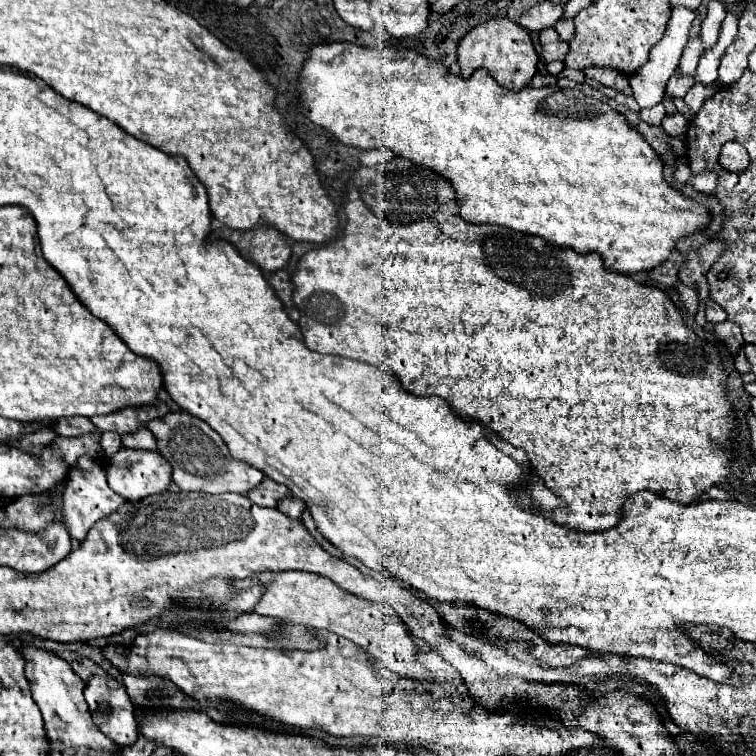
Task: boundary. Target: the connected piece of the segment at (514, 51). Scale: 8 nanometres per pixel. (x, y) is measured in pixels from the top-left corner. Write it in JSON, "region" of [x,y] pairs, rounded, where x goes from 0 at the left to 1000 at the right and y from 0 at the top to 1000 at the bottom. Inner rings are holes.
{"region":[[[671,22],[649,25],[649,28],[642,28],[642,30],[626,36],[618,44],[618,49],[610,52],[604,70],[607,70],[610,99],[615,104],[623,102],[623,97],[628,91],[642,89],[655,102],[657,110],[663,110],[665,115],[679,118],[679,120],[687,120],[702,110],[705,99],[710,97],[710,83],[713,83],[713,75],[708,70],[700,44],[689,33],[684,33],[681,28],[676,28]]]}

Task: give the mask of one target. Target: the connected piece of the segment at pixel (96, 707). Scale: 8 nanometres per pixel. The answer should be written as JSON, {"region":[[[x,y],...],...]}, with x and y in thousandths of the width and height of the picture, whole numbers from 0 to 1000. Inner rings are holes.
{"region":[[[123,896],[112,909],[112,927],[126,959],[155,985],[179,985],[184,970],[176,930],[163,903],[147,896]]]}

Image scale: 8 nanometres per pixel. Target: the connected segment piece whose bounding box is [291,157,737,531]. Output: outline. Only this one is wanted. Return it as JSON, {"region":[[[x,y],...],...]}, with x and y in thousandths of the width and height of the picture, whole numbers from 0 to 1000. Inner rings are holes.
{"region":[[[522,208],[499,221],[478,221],[470,226],[470,231],[464,231],[462,242],[470,242],[467,247],[472,258],[454,272],[459,287],[454,308],[433,324],[406,332],[396,343],[393,358],[385,368],[390,377],[388,401],[401,414],[396,419],[396,433],[401,438],[401,451],[406,438],[406,459],[411,464],[483,478],[504,488],[512,488],[515,483],[538,520],[578,522],[594,533],[602,549],[612,554],[628,554],[647,565],[665,583],[692,594],[697,599],[702,623],[718,634],[726,649],[750,665],[747,671],[735,672],[721,681],[731,692],[758,702],[798,702],[813,697],[827,660],[843,649],[864,649],[874,657],[909,668],[917,665],[935,644],[951,642],[959,634],[962,618],[967,612],[967,597],[959,594],[959,586],[970,581],[970,570],[975,565],[970,557],[967,530],[956,512],[962,504],[962,493],[956,488],[959,483],[948,462],[930,454],[906,430],[901,411],[890,403],[880,385],[848,377],[813,358],[803,358],[787,335],[766,337],[753,327],[737,327],[716,313],[694,311],[663,298],[618,295],[607,287],[602,250],[594,247],[583,231],[575,231],[565,221],[554,221],[538,210]],[[512,237],[517,253],[517,313],[530,313],[520,319],[517,335],[512,335]]]}

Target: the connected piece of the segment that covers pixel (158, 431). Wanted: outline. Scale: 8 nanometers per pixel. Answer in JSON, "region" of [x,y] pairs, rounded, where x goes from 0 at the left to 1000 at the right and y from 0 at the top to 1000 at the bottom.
{"region":[[[221,546],[213,554],[194,560],[194,567],[208,581],[208,597],[226,612],[229,636],[242,649],[274,649],[274,652],[327,652],[343,642],[348,626],[327,612],[311,610],[292,578],[266,554],[250,546]]]}

